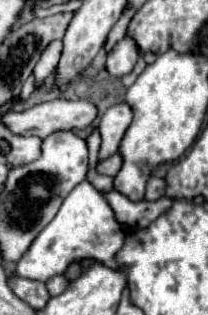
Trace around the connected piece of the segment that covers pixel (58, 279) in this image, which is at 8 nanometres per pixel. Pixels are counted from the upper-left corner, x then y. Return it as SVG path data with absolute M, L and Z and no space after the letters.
M58 275L49 279L46 287L51 296L57 296L67 289L68 284L69 281L63 275Z

